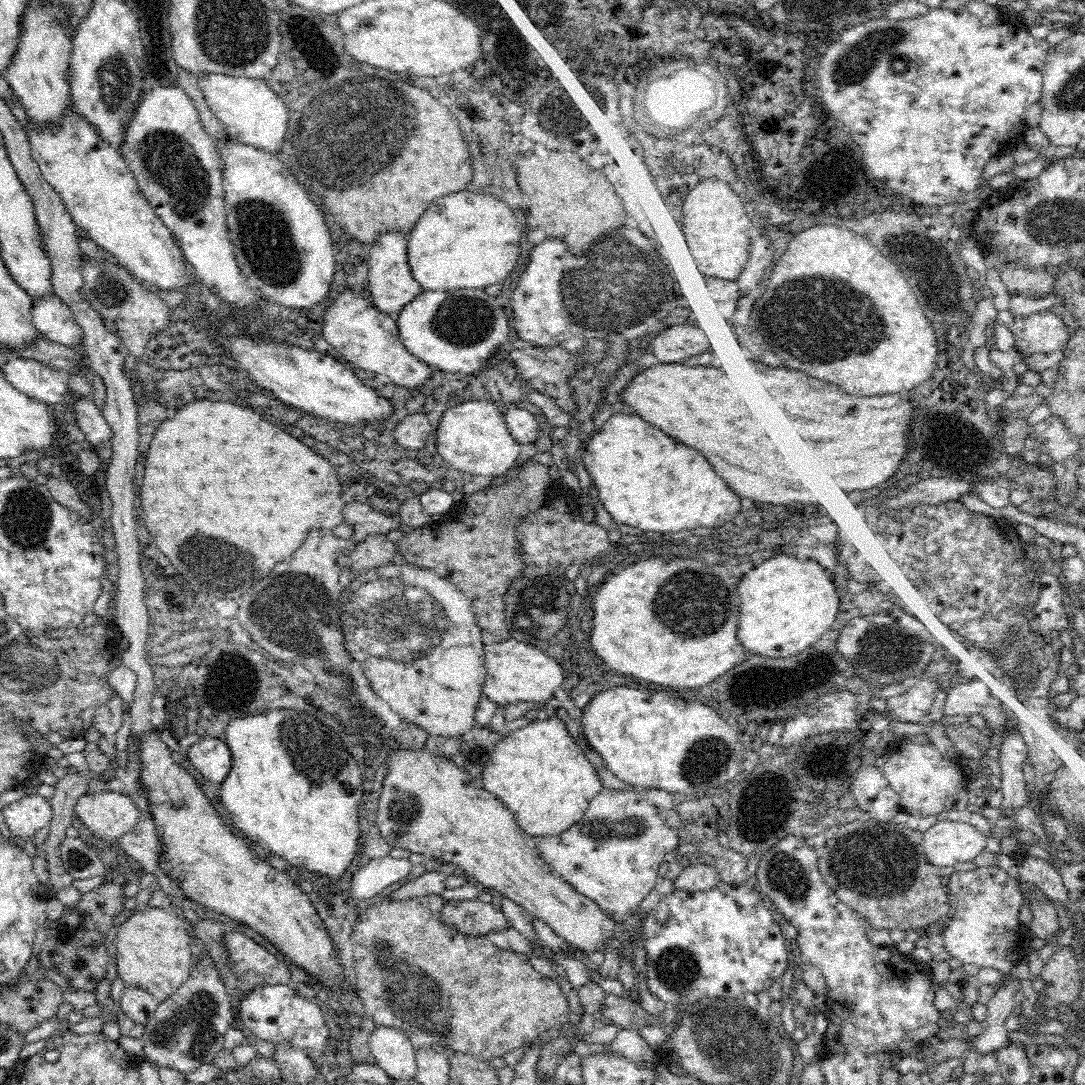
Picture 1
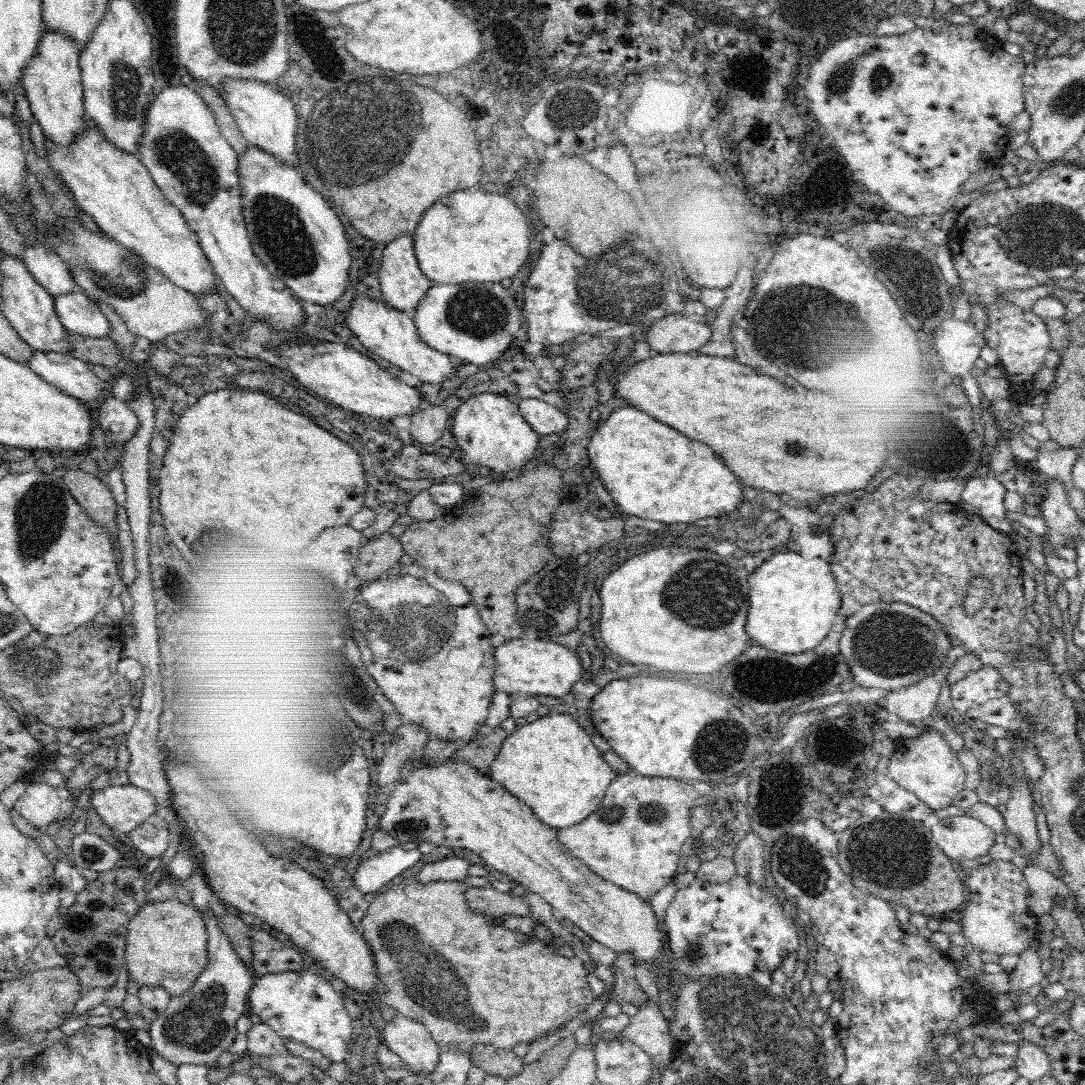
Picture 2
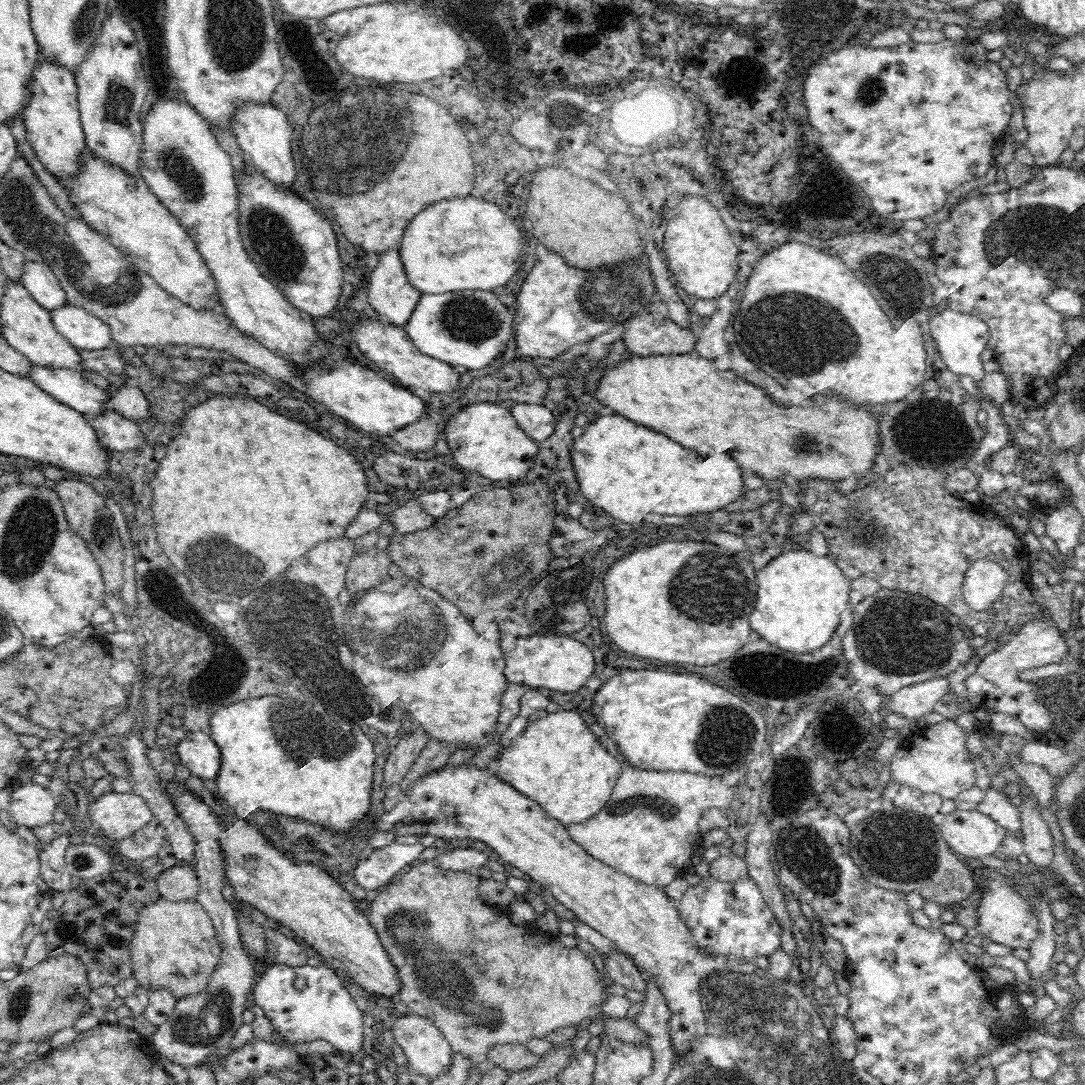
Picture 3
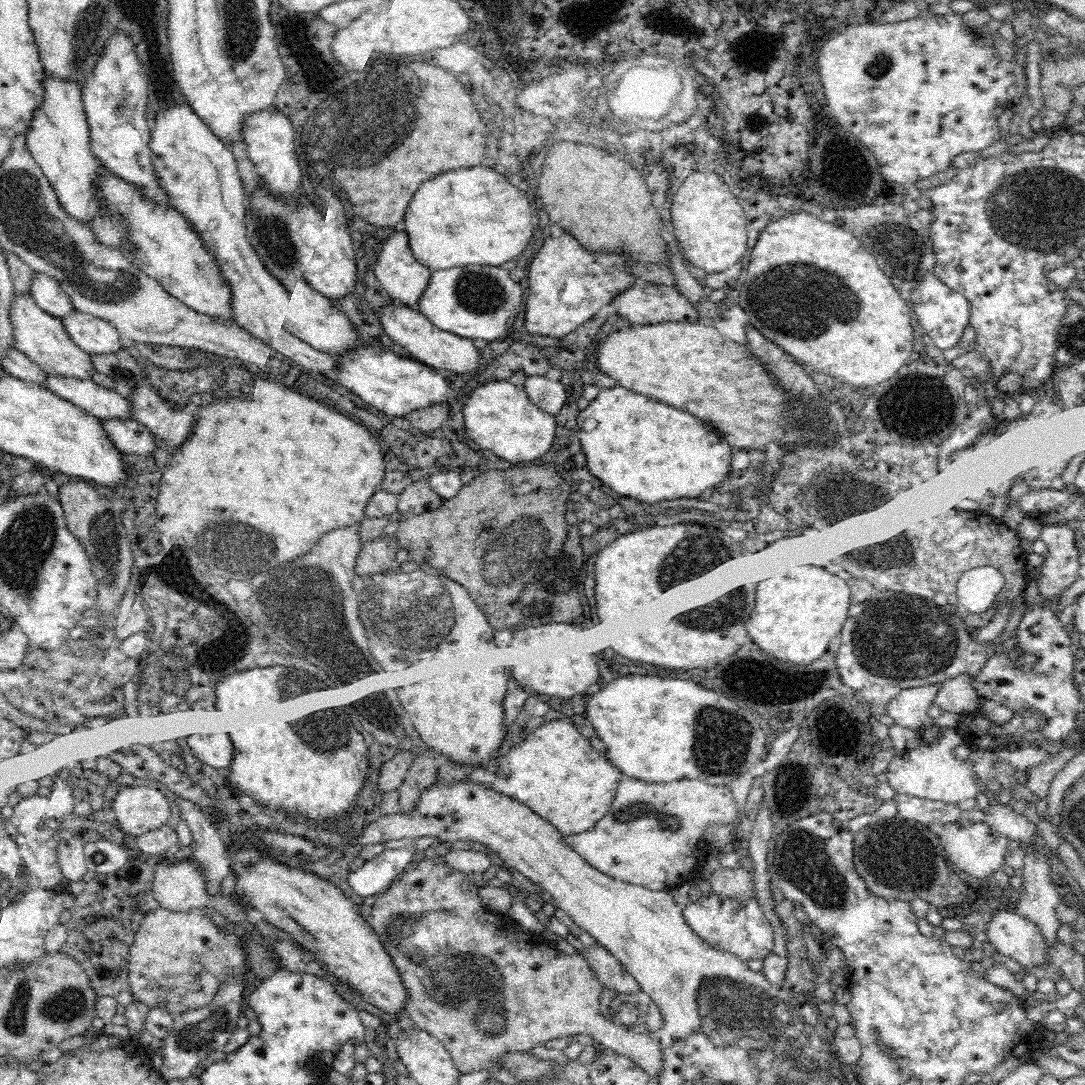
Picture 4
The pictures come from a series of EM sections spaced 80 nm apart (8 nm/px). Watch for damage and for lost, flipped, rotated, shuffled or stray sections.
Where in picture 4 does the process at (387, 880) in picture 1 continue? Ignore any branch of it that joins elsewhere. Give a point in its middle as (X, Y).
(376, 876)

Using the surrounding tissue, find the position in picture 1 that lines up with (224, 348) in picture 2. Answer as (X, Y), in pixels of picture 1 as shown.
(207, 361)

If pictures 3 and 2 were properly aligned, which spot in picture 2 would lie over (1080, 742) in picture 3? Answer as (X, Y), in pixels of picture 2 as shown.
(1071, 748)

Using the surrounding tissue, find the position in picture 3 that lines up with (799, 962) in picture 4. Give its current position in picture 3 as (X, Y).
(798, 951)

